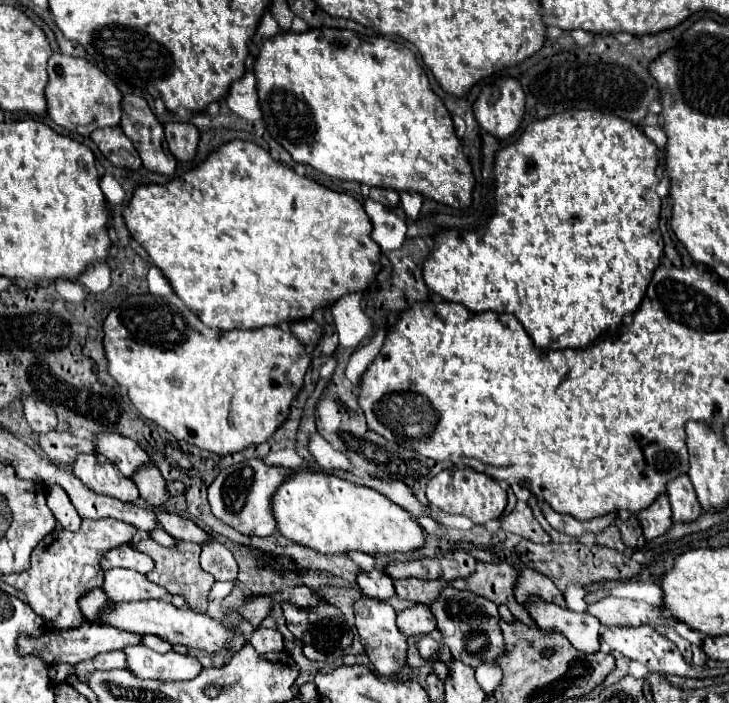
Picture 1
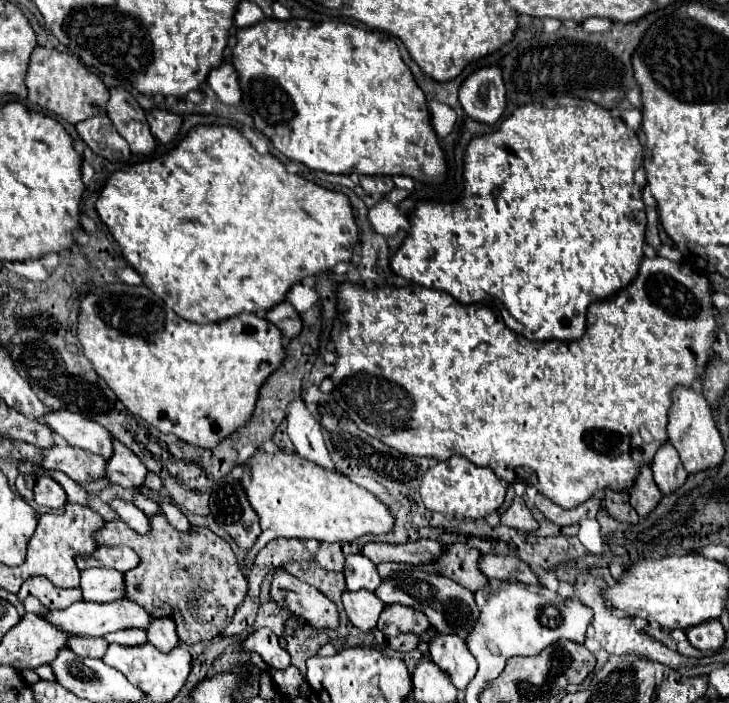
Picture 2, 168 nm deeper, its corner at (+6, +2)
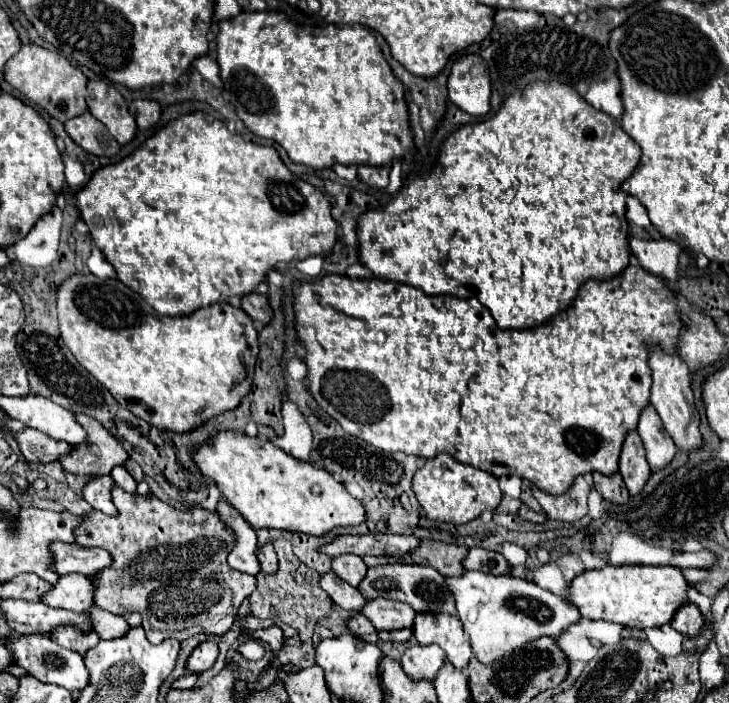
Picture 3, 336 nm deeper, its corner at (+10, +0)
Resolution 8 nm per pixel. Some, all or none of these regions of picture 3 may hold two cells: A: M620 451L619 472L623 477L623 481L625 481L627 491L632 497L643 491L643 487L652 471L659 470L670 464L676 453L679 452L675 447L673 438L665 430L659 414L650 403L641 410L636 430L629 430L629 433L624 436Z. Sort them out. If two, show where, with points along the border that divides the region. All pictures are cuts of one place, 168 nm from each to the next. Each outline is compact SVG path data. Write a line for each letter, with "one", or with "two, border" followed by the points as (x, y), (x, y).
A: two, border (636, 430), (643, 444), (646, 461), (651, 471)

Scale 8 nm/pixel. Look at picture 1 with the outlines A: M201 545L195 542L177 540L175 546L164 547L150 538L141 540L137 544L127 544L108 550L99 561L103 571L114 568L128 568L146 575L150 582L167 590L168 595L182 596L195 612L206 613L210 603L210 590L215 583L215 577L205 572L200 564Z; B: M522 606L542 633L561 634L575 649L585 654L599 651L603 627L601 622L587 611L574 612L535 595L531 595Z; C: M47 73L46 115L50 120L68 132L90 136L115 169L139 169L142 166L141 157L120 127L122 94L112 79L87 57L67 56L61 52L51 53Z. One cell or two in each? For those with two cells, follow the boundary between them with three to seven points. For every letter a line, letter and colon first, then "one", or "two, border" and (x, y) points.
A: two, border (131, 547), (146, 553), (150, 557), (153, 567), (146, 575)
B: one
C: two, border (119, 126), (105, 125), (95, 129), (90, 135)

